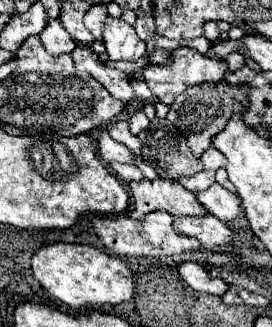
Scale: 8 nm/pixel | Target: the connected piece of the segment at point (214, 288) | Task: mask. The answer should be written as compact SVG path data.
M181 262L179 264L179 276L197 292L201 294L215 294L223 296L227 292L227 282L223 278L213 278L211 272L197 262Z

